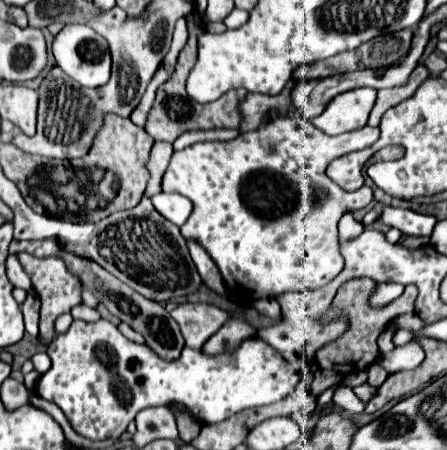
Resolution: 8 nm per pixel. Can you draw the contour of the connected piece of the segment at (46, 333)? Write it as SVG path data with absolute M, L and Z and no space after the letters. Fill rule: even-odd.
M18 255L18 261L22 263L22 269L28 273L34 291L38 293L42 307L40 307L40 339L50 343L50 339L54 337L54 321L58 315L68 313L74 305L80 305L80 281L70 275L70 271L64 267L62 259L56 257L46 257L46 259L38 259L38 257L30 257L30 255Z

